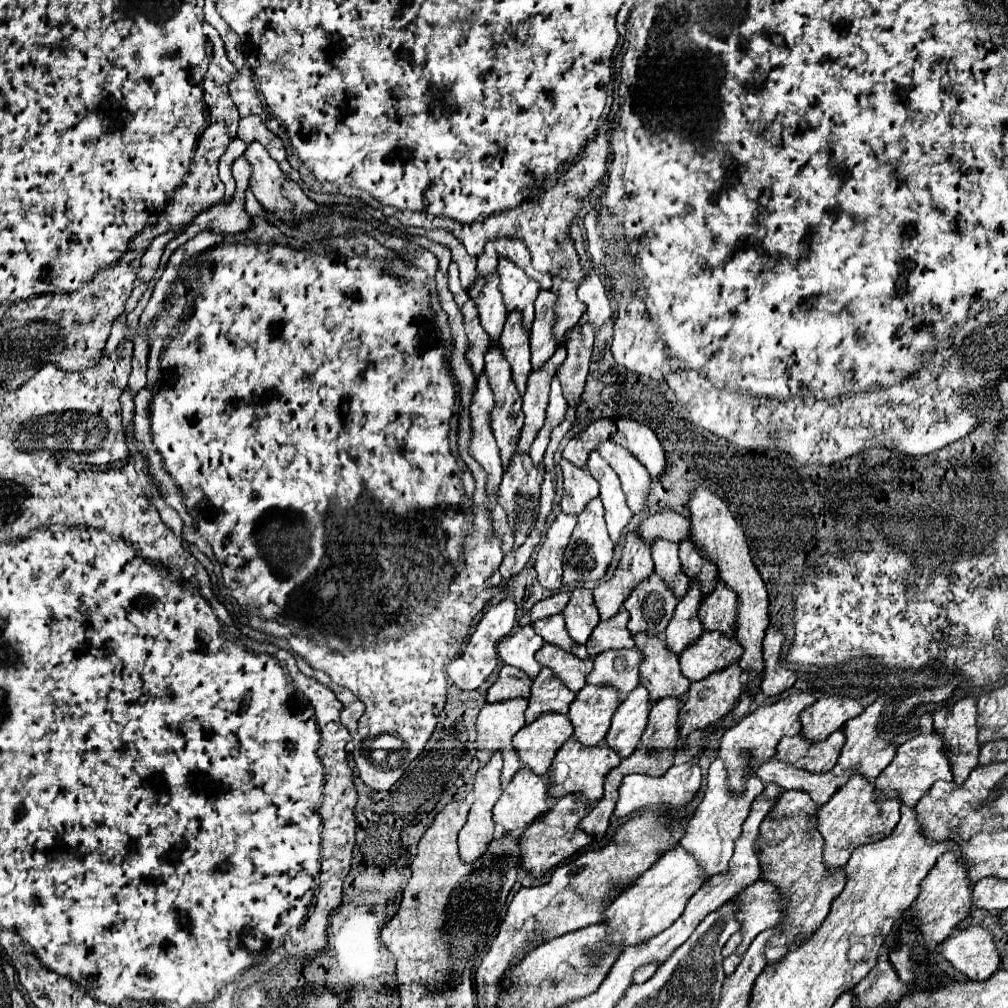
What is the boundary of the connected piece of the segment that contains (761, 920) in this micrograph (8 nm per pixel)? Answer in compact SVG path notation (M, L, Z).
M755 882L743 888L733 900L739 906L735 916L741 924L739 930L743 932L743 942L733 956L725 958L725 974L731 974L741 964L749 944L755 940L757 934L761 934L767 928L773 928L779 922L785 902L785 898L775 886L763 882Z

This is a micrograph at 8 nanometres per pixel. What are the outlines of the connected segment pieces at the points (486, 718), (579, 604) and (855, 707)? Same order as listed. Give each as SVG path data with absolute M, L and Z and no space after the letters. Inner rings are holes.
M507 700L507 704L485 704L477 718L477 760L481 764L487 764L493 752L501 752L503 754L501 784L511 782L515 772L521 768L519 758L511 748L511 738L519 732L519 728L525 726L525 710L527 710L527 700Z
M573 590L571 600L563 610L563 618L569 636L577 644L585 644L593 628L599 624L599 612L595 608L593 594L589 590Z
M821 698L811 708L805 708L801 712L801 734L809 742L823 742L829 734L843 728L847 720L859 716L861 710L861 704L851 698Z

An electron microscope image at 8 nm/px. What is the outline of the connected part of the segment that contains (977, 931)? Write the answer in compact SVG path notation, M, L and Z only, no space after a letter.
M971 926L941 942L941 954L973 982L983 982L1001 968L993 936L983 926Z

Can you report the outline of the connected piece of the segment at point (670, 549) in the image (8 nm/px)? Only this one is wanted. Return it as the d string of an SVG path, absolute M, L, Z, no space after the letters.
M657 540L651 546L655 572L661 576L661 580L673 590L675 598L681 600L689 588L689 578L681 570L681 562L677 556L677 544L667 540Z

